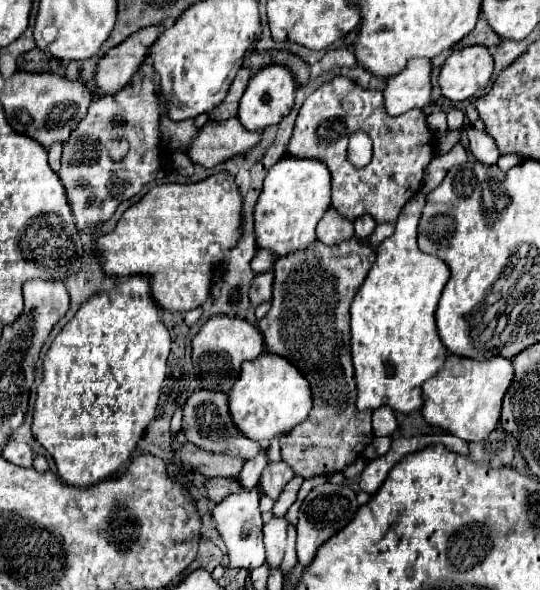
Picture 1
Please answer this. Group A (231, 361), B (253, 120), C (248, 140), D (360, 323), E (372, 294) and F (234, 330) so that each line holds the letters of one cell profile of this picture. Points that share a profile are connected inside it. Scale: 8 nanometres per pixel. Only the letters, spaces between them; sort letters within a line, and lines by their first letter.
A F
B
C
D E

